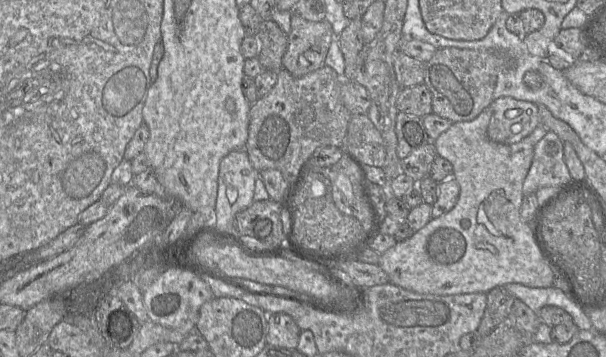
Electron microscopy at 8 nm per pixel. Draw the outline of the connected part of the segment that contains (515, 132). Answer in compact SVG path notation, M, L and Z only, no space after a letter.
M512 97L492 101L492 116L487 134L490 140L513 144L529 136L541 124L536 104Z

